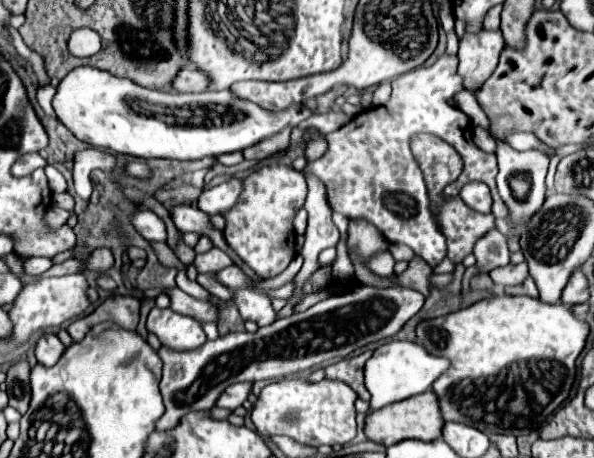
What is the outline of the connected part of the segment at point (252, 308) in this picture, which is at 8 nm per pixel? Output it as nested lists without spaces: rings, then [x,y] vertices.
[[[236,264],[214,272],[214,278],[234,292],[232,302],[244,320],[252,320],[258,326],[268,326],[276,320],[272,302],[266,298],[266,280],[252,280]]]

